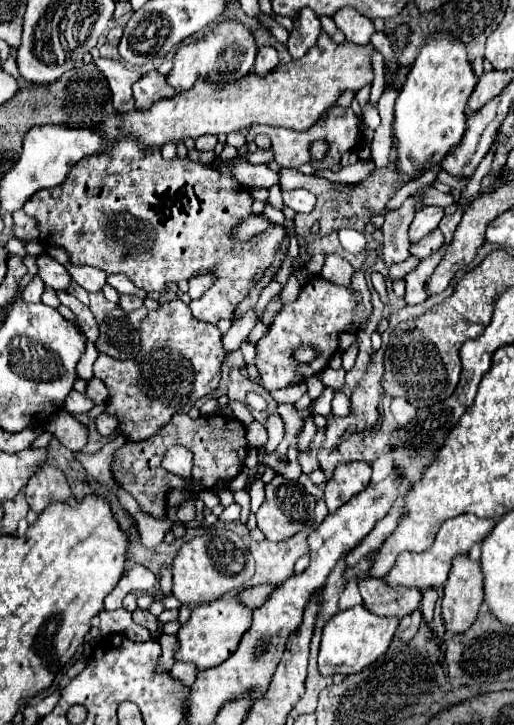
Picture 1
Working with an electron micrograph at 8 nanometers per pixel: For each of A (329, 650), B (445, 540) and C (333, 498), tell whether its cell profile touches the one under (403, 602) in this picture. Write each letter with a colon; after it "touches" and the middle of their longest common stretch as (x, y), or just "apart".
A: touches (378, 614)
B: touches (402, 585)
C: apart

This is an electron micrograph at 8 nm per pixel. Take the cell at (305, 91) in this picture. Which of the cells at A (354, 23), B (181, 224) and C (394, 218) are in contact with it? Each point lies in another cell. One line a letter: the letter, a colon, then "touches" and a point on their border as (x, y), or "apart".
A: touches (356, 42)
B: touches (138, 139)
C: apart

